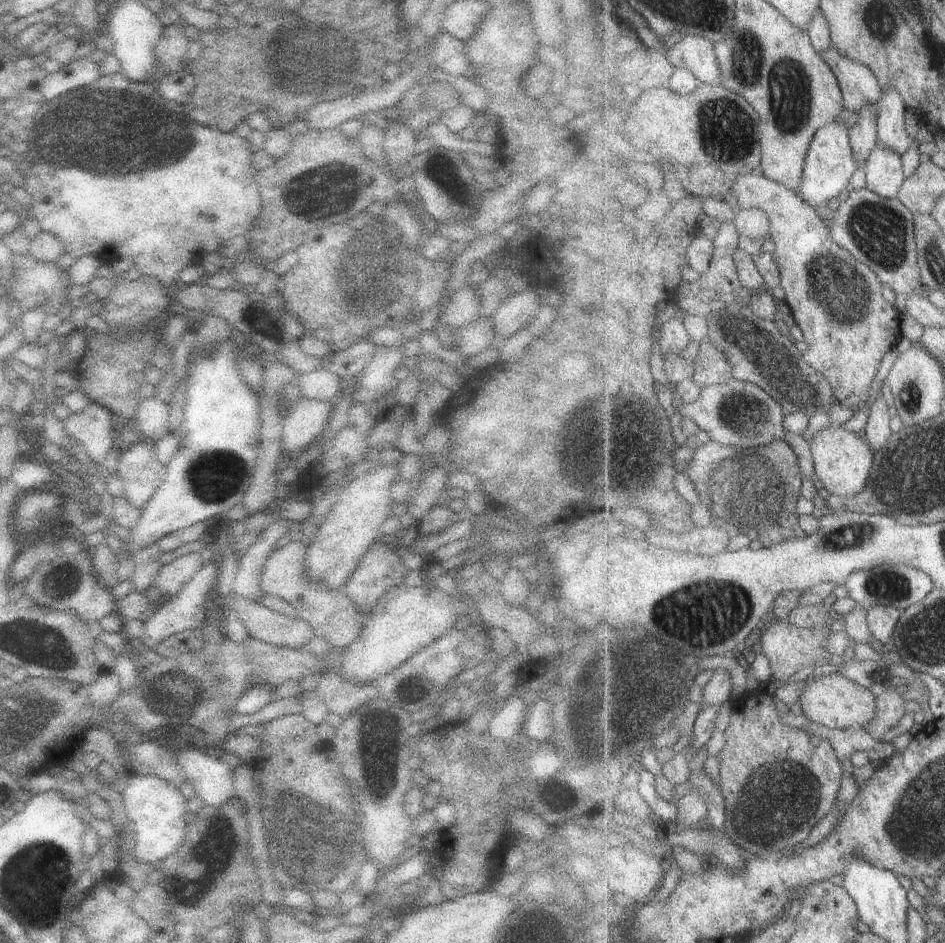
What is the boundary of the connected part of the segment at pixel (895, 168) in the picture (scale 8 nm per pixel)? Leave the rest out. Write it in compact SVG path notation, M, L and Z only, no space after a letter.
M879 141L863 168L867 174L869 190L885 198L899 197L900 190L907 180L903 155L900 152L882 146Z

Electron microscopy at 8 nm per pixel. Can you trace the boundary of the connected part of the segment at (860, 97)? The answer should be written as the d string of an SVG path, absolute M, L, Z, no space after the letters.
M836 46L822 50L820 54L830 64L842 84L845 108L858 112L870 102L879 103L883 87L870 66L848 58Z

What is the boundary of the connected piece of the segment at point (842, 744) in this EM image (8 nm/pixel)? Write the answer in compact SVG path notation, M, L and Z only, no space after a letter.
M818 723L810 726L810 733L829 739L835 746L841 760L849 759L852 754L868 751L878 746L878 740L870 734L868 728L828 728Z

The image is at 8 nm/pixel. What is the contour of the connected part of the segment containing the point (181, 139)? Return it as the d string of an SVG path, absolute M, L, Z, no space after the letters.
M122 72L102 75L100 80L92 82L88 86L62 94L51 102L45 102L34 118L34 125L34 130L30 136L30 146L28 146L26 153L30 170L27 171L28 174L22 172L24 177L23 189L32 198L31 218L36 220L38 230L56 234L60 238L60 242L64 244L65 253L74 260L80 260L82 256L92 254L98 258L108 258L108 260L112 258L114 260L114 252L116 252L122 258L131 257L134 262L134 269L140 274L158 278L166 289L175 288L179 285L180 273L188 264L203 260L209 253L218 253L224 242L235 237L241 238L242 235L252 230L256 218L260 216L262 198L258 184L256 184L259 168L252 164L255 153L252 140L241 138L234 132L225 132L194 122L178 102L170 102L161 96L158 89L154 90L147 83L128 80Z

